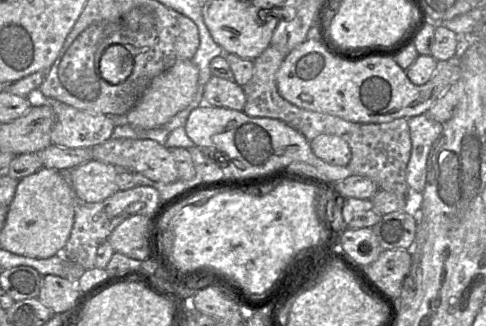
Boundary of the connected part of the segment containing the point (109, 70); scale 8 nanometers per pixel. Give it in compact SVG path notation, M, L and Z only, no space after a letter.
M111 45L101 55L99 72L112 85L124 82L133 71L133 57L122 45Z

